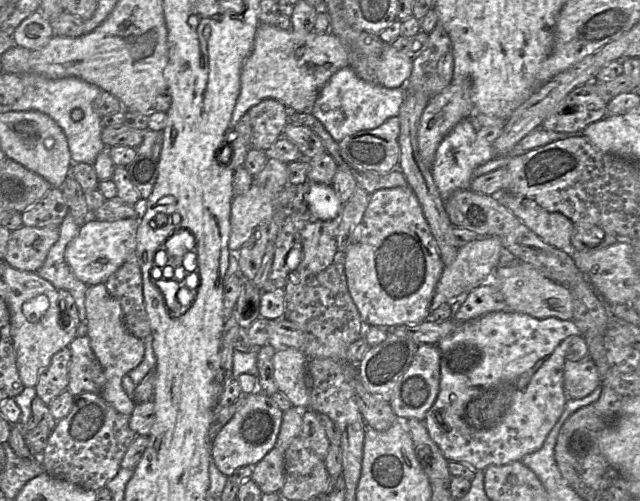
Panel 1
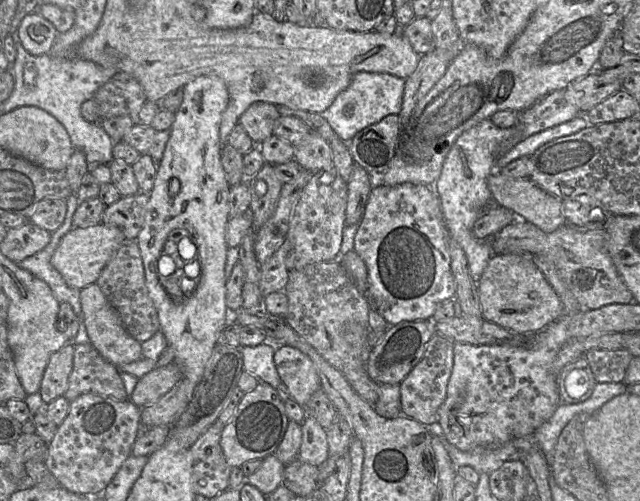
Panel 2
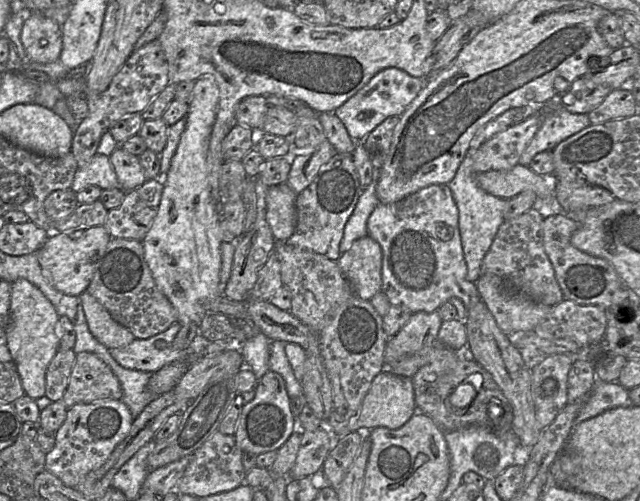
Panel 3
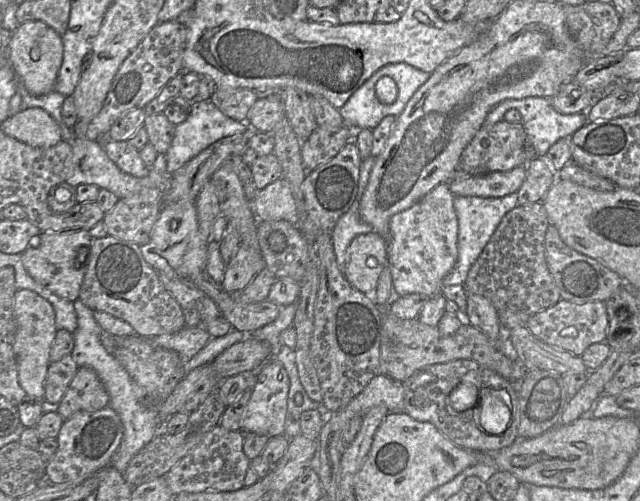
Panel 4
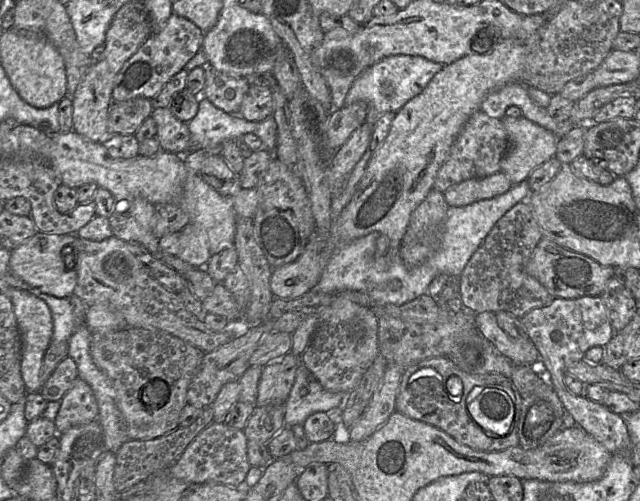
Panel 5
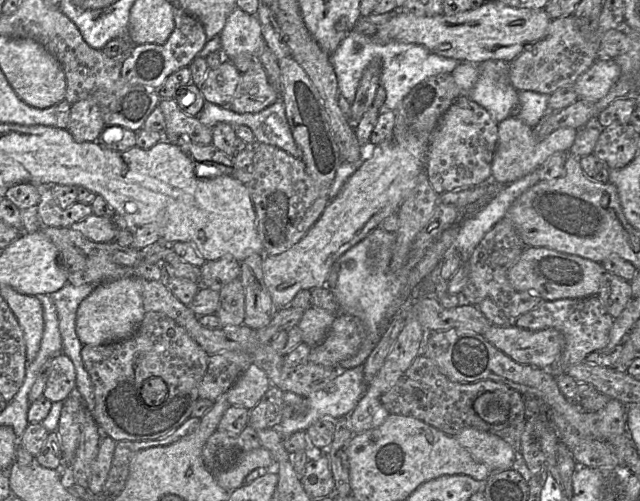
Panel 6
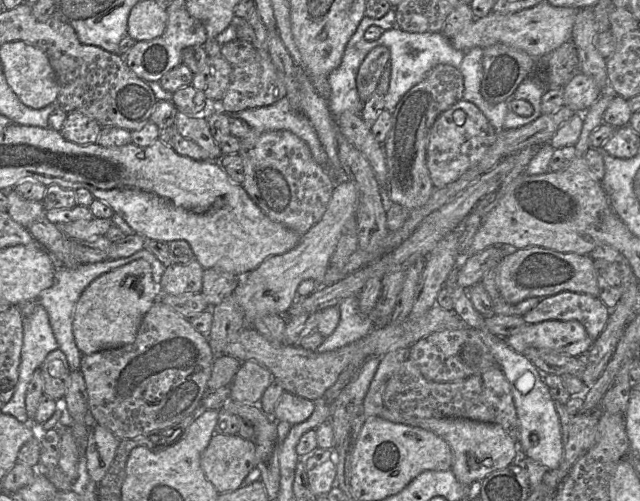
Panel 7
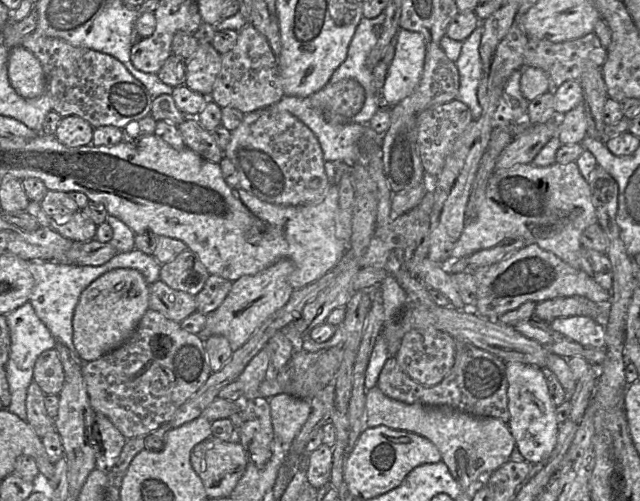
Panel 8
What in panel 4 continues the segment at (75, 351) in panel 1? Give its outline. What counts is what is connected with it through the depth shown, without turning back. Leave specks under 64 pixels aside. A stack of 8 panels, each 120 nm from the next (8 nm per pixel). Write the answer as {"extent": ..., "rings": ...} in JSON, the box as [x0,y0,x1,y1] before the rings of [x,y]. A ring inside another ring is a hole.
{"extent":[58,366,109,420],"rings":[[[82,366],[59,403],[58,413],[64,420],[80,411],[97,411],[109,406],[109,394],[94,369]]]}

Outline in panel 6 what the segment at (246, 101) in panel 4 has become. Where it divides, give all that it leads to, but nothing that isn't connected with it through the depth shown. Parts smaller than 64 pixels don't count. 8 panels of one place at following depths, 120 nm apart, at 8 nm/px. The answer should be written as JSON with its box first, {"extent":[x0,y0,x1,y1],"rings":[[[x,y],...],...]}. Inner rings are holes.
{"extent":[200,59,240,107],"rings":[[[227,59],[219,67],[209,68],[204,82],[200,85],[205,101],[221,107],[229,107],[236,93],[240,76],[239,70]]]}

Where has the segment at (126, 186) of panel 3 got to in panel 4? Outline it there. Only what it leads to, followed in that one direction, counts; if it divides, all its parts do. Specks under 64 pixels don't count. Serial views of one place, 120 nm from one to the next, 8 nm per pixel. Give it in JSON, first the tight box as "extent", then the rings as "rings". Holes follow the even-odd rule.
{"extent":[104,140,149,177],"rings":[[[110,140],[104,145],[107,156],[118,166],[118,168],[135,177],[145,177],[149,168],[145,166],[140,157],[139,150],[133,147],[128,140]]]}

